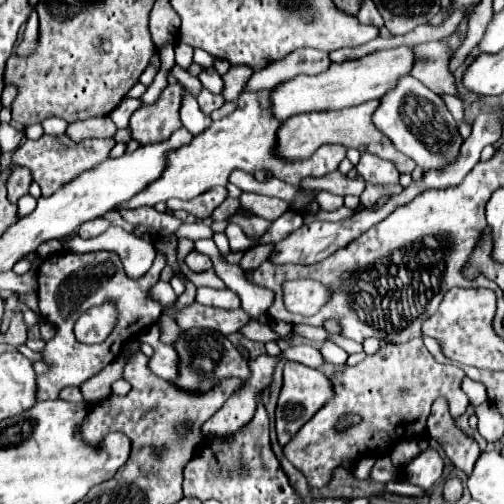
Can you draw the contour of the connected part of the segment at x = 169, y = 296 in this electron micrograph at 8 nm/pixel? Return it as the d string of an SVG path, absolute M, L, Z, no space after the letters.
M161 280L157 284L153 284L153 288L149 290L149 298L157 300L161 304L163 312L169 312L175 306L175 302L177 302L177 294L173 292L171 284L161 282Z

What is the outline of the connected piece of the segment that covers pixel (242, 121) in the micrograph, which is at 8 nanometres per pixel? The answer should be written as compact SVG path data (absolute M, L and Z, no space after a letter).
M267 90L241 94L237 102L237 110L231 116L219 122L213 122L207 130L197 134L189 146L181 146L181 150L173 150L173 154L169 154L169 162L165 164L161 178L157 178L157 182L151 182L145 190L135 194L129 202L117 204L113 210L121 212L121 210L135 210L141 206L155 206L157 202L167 202L169 198L179 198L179 200L197 198L213 186L227 186L229 174L233 168L241 168L249 174L255 174L257 170L267 168L273 172L275 178L287 184L299 184L301 178L305 176L323 176L327 172L337 170L339 162L345 158L345 152L347 152L345 146L325 144L307 160L283 162L273 152L275 132L279 126L281 122L275 120L271 114Z

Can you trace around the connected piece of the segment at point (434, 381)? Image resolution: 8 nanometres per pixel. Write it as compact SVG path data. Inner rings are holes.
M417 336L405 344L385 344L381 346L379 352L367 356L361 364L357 366L347 366L343 372L337 372L331 382L335 388L335 398L329 400L283 448L285 458L289 460L297 469L301 470L305 477L308 478L310 486L322 488L331 480L333 468L343 464L343 460L347 462L355 462L365 454L383 454L389 450L389 440L381 438L383 432L393 432L397 430L397 434L407 436L409 430L411 434L423 434L425 432L425 422L427 416L431 412L431 404L443 396L447 398L451 404L459 404L457 410L467 410L469 406L469 398L465 396L465 392L461 390L461 380L463 380L463 370L459 366L453 364L439 364L435 362L433 354L425 348L423 338ZM347 414L361 414L363 422L361 424L353 424L349 426L345 432L337 430L337 424L343 416Z

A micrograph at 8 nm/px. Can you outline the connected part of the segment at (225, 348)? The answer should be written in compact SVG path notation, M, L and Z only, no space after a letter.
M187 330L175 344L175 350L179 352L179 376L173 380L173 384L185 388L185 390L195 390L195 392L205 392L213 388L221 378L247 378L249 376L249 358L241 356L241 352L219 332L215 330Z

